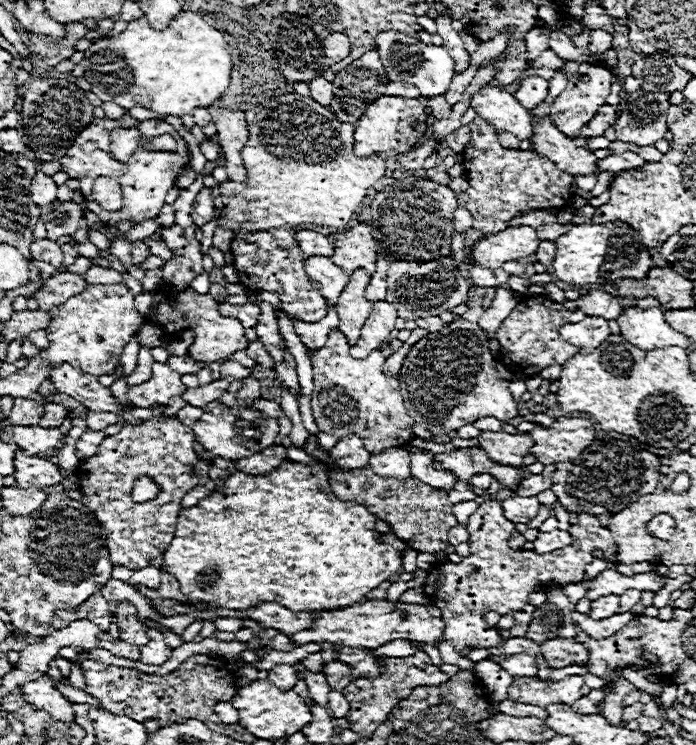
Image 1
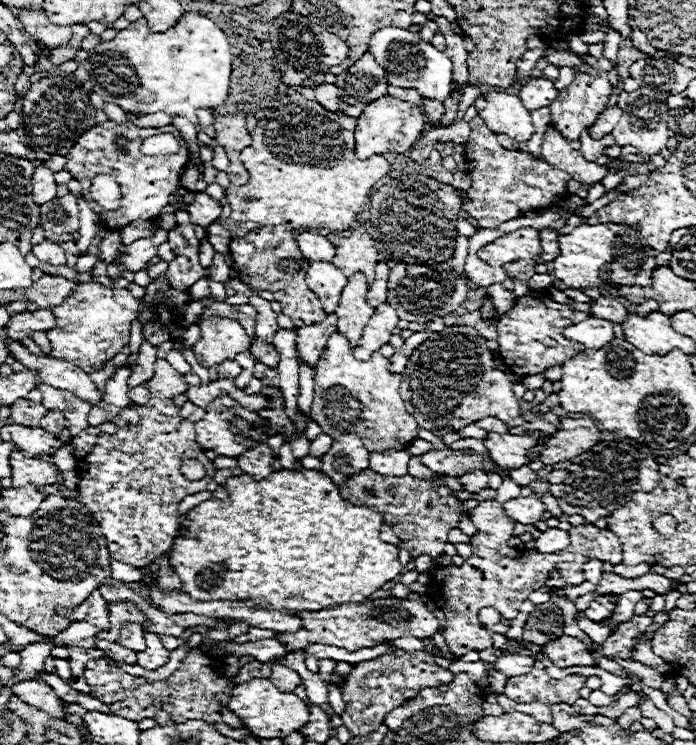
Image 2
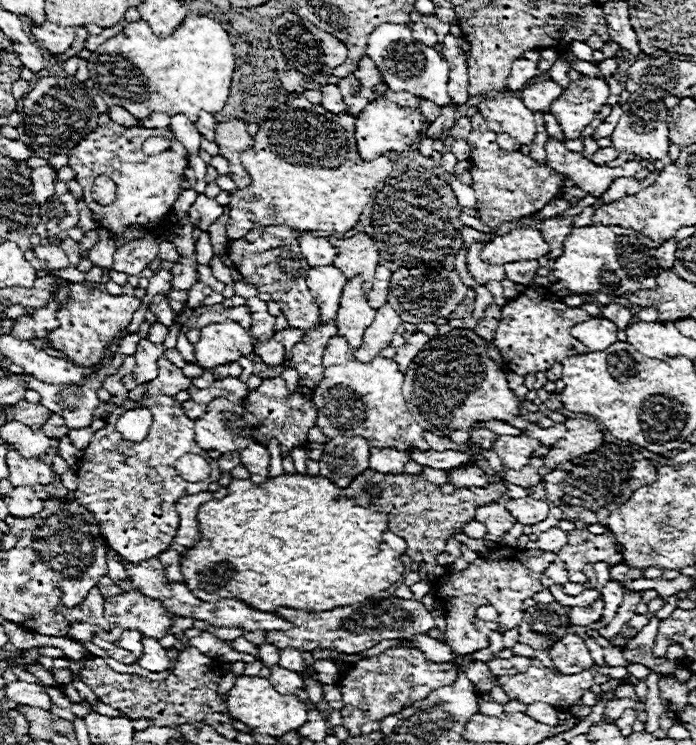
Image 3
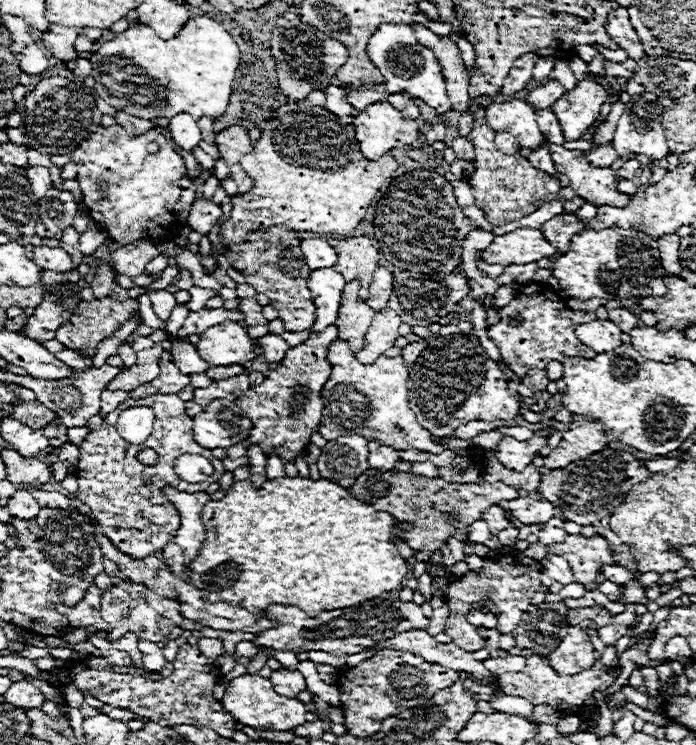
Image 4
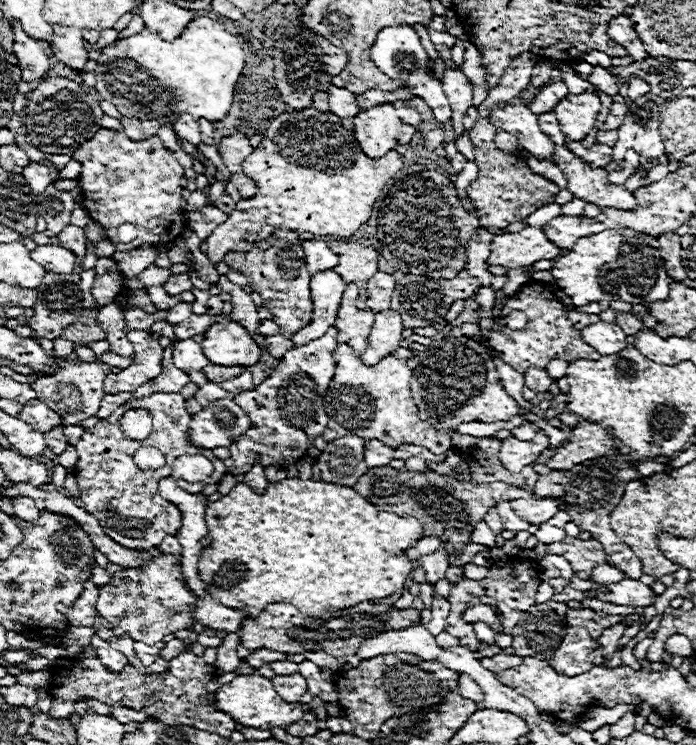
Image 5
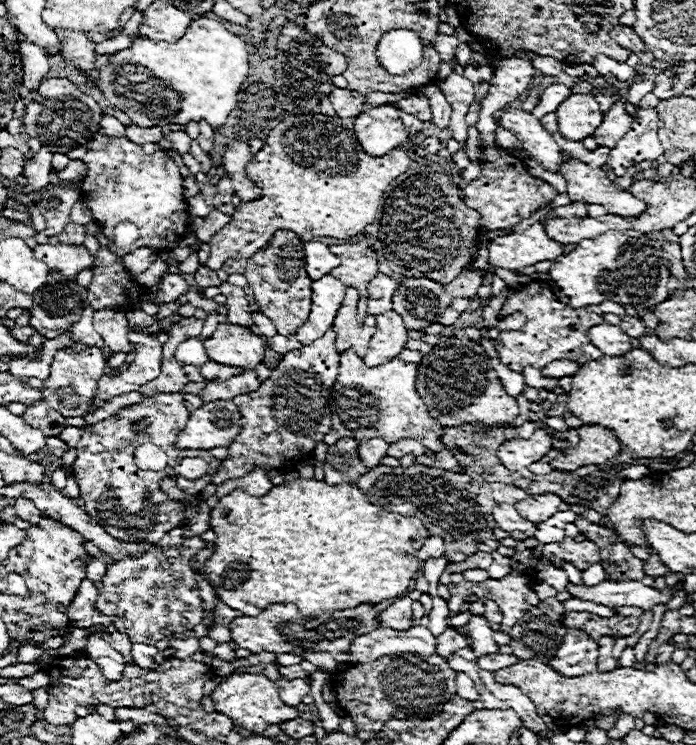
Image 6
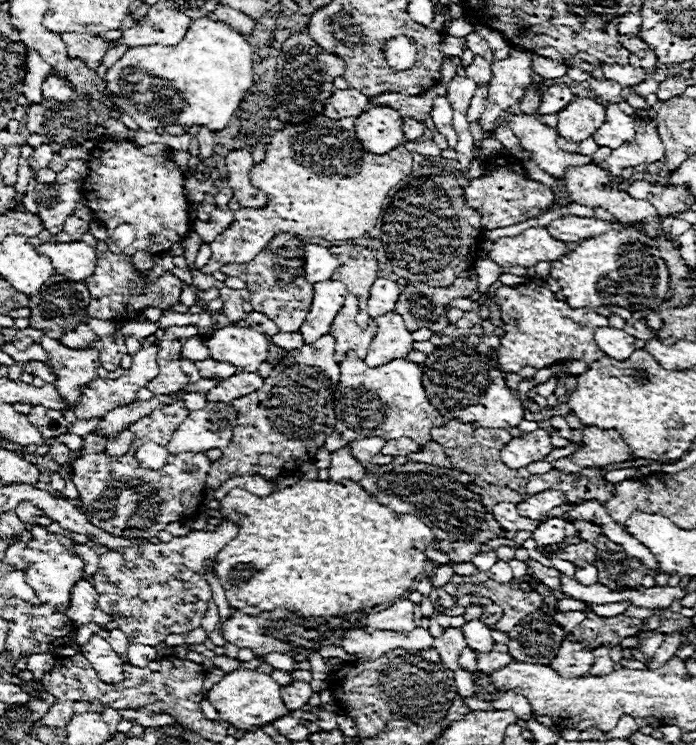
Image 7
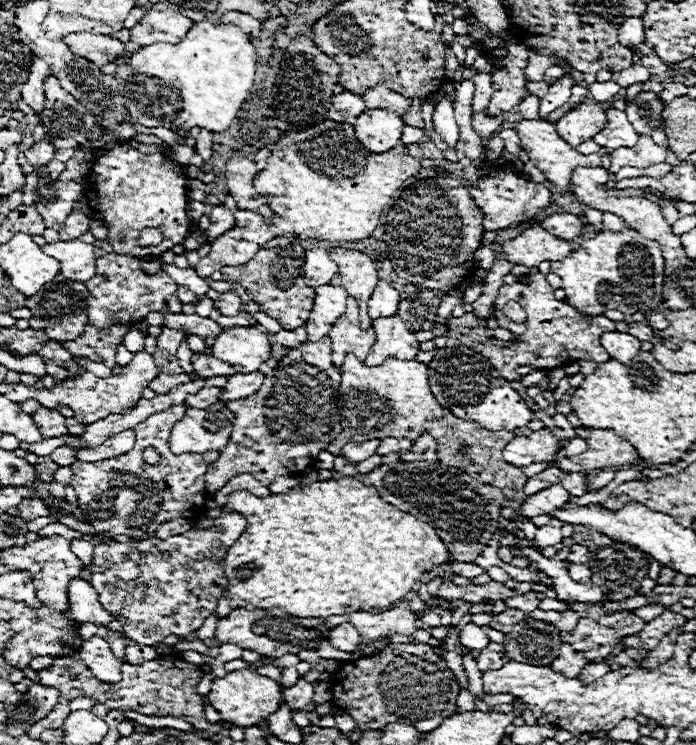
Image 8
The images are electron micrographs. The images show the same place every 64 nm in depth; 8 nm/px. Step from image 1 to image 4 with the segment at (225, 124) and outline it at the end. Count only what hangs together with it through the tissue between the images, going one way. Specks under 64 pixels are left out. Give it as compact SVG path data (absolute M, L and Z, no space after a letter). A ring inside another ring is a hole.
M230 126L228 130L220 132L216 136L216 146L220 150L220 156L224 162L232 166L240 166L240 158L252 150L252 142L248 138L248 132L240 126Z

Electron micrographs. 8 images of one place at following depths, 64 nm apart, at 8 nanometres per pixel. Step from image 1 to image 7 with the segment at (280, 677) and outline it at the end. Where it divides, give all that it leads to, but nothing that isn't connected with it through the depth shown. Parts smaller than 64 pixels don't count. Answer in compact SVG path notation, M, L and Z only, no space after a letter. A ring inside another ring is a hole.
M292 682L288 686L280 688L282 696L284 696L284 704L288 704L288 708L292 710L300 710L304 704L308 704L308 698L314 694L312 686L308 682Z

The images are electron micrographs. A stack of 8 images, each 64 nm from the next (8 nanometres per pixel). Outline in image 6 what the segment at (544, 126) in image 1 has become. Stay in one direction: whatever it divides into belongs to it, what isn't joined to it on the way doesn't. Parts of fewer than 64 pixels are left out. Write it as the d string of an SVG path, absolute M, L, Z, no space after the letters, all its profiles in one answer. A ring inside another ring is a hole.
M564 154L560 172L568 182L568 196L572 202L600 204L616 216L640 216L646 212L642 200L610 182L606 172L600 168L590 168L588 164Z

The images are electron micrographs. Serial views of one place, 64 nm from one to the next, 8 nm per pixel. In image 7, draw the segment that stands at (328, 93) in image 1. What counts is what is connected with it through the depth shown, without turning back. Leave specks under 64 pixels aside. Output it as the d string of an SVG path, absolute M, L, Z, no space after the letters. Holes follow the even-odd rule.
M346 88L346 90L336 90L328 102L336 108L336 112L342 116L342 118L356 118L360 116L366 106L368 106L368 98L364 94L360 94L358 90L352 90L352 88Z

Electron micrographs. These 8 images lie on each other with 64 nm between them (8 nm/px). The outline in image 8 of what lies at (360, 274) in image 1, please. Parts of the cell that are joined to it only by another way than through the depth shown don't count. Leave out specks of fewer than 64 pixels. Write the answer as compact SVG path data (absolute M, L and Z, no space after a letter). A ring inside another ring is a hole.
M348 296L346 312L332 326L332 332L328 336L332 340L332 362L336 364L336 370L342 368L344 356L348 352L352 352L360 362L364 362L368 358L372 344L376 342L376 334L372 328L362 330L358 326L358 302L350 296Z

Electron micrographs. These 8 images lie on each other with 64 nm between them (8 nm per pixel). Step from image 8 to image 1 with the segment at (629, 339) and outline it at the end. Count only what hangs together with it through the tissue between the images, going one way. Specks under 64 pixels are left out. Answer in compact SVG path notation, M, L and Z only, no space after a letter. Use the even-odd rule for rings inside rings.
M586 316L582 322L564 324L560 328L560 336L580 348L598 348L610 336L610 328L604 318Z

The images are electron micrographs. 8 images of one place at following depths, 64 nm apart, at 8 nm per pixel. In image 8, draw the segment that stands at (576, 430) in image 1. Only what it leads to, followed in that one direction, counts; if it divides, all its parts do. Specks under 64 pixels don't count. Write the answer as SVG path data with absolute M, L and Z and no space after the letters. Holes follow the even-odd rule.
M590 430L586 438L588 450L574 458L562 458L556 462L564 472L590 472L606 466L624 466L624 464L640 464L642 458L636 454L636 448L624 438L620 438L612 430Z

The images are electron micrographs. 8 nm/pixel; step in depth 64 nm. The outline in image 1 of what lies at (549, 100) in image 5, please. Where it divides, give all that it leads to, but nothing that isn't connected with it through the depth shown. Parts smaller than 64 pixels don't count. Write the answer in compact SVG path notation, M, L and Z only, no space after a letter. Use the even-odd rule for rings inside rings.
M540 76L522 78L520 88L514 96L516 96L516 100L520 100L520 104L524 104L524 108L532 110L548 98L548 80L540 78Z

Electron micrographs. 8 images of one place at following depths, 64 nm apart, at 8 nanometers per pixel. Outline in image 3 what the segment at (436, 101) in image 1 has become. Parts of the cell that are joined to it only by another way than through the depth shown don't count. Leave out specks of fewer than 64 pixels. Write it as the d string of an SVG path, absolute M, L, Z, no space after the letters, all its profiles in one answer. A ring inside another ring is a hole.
M420 100L420 114L426 118L426 122L434 122L440 116L440 108L436 104L430 104L426 100Z

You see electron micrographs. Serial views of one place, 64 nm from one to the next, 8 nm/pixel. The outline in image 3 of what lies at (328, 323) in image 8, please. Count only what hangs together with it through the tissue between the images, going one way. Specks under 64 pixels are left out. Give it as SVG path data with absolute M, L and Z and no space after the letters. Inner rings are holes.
M316 266L308 270L306 284L320 304L320 320L328 322L336 318L340 306L340 294L346 284L346 276L334 266ZM280 330L280 332L276 332L274 338L276 338L278 342L284 344L284 348L286 348L284 360L288 360L288 356L290 356L290 348L302 340L302 332L298 332L298 330Z

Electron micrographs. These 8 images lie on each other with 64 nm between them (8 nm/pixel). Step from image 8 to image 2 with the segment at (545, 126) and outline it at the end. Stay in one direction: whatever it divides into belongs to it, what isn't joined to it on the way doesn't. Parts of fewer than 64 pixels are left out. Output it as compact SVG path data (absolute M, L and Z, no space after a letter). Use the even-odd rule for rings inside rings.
M486 92L474 100L478 116L496 134L508 134L518 142L528 142L534 134L530 110L524 108L518 96L504 92Z

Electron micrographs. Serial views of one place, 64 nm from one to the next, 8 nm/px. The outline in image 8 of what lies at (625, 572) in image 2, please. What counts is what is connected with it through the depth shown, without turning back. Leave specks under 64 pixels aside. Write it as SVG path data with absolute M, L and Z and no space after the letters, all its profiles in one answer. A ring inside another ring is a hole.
M568 564L568 574L576 582L590 582L590 568L586 564Z

